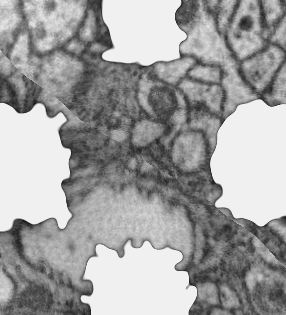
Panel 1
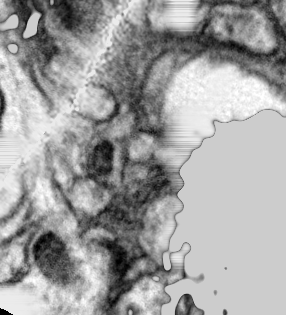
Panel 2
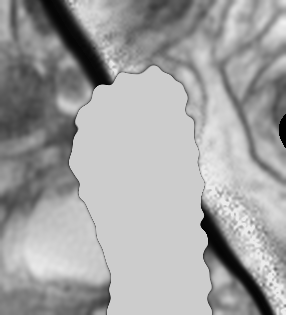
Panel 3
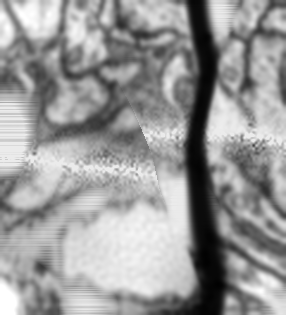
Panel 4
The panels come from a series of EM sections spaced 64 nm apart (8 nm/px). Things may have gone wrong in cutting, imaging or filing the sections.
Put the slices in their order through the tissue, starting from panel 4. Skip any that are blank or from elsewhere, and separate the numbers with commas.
4, 1, 2, 3

